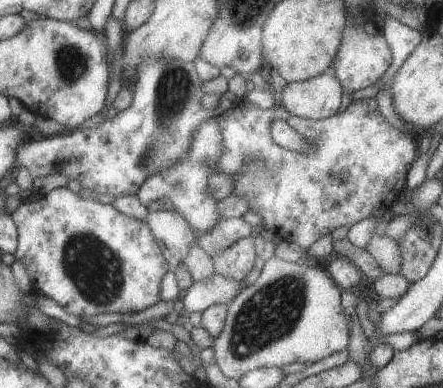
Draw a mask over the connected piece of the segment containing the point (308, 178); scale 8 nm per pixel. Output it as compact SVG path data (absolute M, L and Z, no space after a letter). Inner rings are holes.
M236 99L235 107L220 113L218 127L222 135L222 149L216 161L216 169L222 175L232 177L232 194L246 197L249 211L256 213L261 219L259 227L272 231L286 243L294 243L306 251L312 243L323 235L330 234L336 227L350 227L371 216L370 213L377 215L388 211L406 188L406 173L419 155L416 141L407 131L402 132L385 121L378 111L376 99L353 101L341 114L334 114L322 120L292 116L278 104L268 109L258 109L254 105L240 107L238 102L248 100ZM275 120L281 120L300 137L308 139L312 143L312 151L297 153L275 145L268 131L268 125Z

